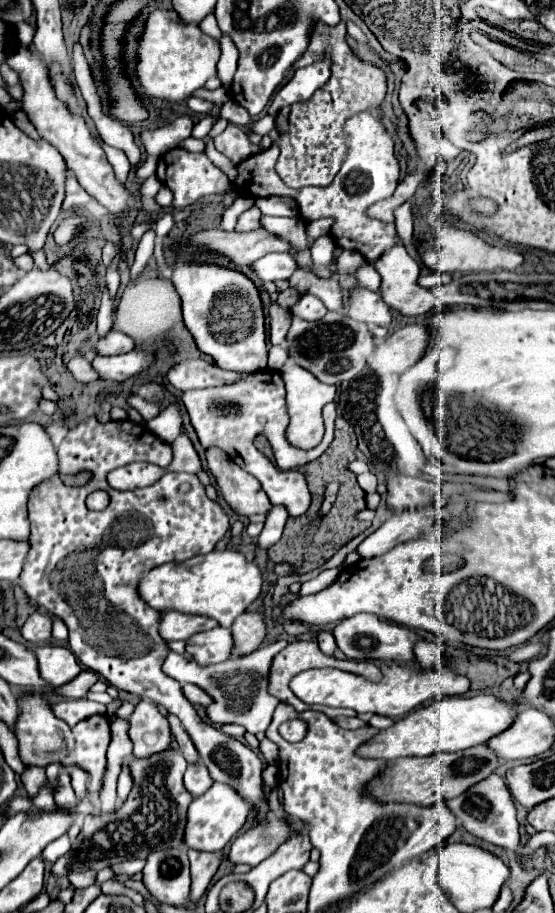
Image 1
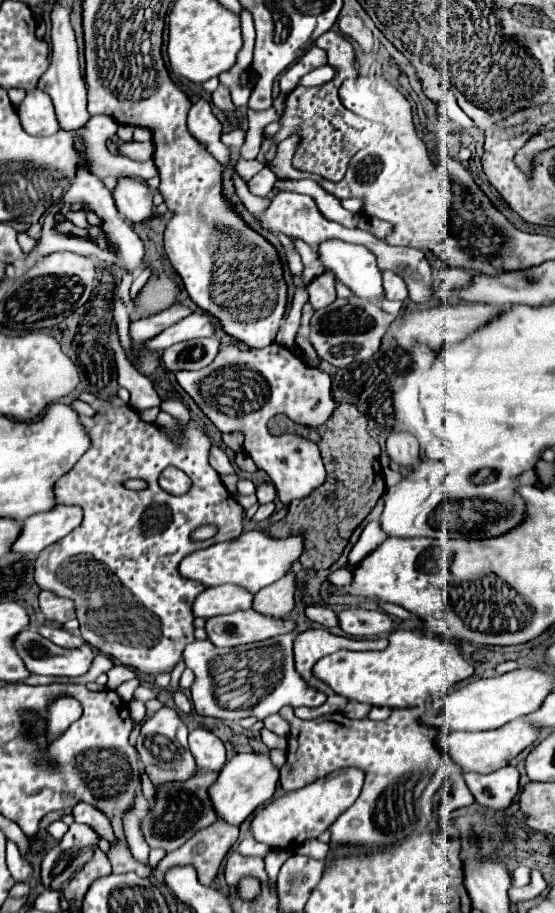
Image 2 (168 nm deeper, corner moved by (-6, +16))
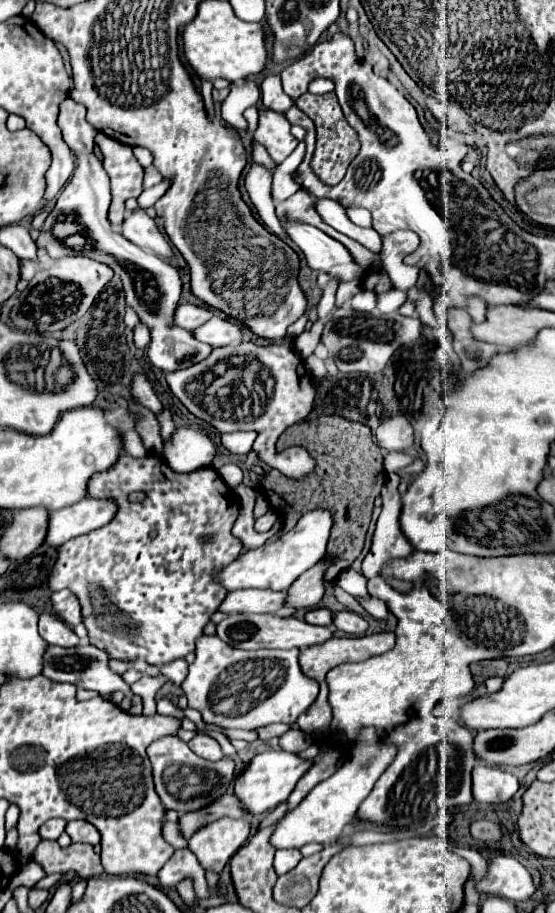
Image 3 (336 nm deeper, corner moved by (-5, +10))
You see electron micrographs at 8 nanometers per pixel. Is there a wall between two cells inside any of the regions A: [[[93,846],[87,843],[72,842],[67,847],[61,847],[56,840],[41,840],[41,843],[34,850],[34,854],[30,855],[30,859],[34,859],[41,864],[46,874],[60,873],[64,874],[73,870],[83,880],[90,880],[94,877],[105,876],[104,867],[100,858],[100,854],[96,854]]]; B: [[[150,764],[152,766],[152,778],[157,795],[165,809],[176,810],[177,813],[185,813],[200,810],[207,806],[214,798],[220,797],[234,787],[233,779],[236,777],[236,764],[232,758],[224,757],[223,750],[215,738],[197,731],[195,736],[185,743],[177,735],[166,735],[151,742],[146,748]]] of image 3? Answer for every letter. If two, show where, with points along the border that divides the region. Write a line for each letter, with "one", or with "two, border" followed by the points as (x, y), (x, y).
A: one
B: two, border (186, 743), (191, 750), (204, 759), (218, 760), (224, 757)

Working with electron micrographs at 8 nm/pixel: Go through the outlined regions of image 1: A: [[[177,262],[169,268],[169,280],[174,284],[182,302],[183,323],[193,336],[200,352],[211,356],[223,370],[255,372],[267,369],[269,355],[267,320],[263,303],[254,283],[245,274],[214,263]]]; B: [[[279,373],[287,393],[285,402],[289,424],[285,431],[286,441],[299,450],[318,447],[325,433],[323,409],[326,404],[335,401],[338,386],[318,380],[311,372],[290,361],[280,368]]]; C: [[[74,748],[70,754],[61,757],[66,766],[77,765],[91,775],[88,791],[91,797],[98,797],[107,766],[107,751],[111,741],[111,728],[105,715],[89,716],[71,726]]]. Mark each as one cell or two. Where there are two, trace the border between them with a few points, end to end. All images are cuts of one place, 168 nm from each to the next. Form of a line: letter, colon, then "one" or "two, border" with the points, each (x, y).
A: one
B: one
C: one

